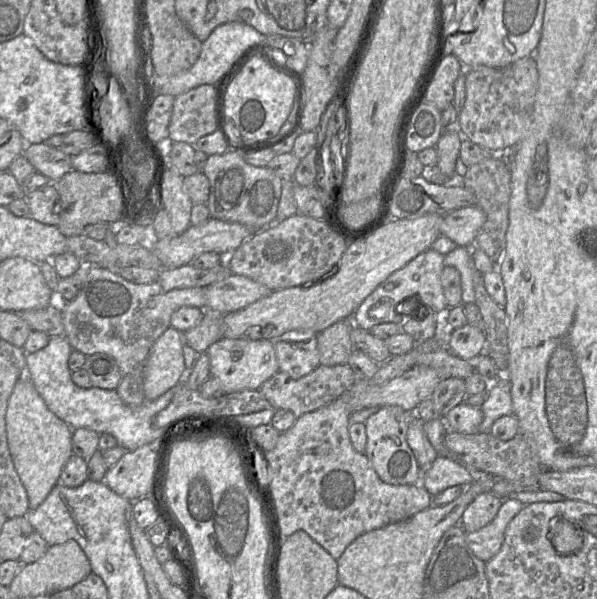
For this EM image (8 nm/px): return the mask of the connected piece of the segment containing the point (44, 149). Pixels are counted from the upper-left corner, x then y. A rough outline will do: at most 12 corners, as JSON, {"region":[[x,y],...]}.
{"region":[[45,143],[23,153],[36,172],[56,182],[72,170],[71,156]]}

